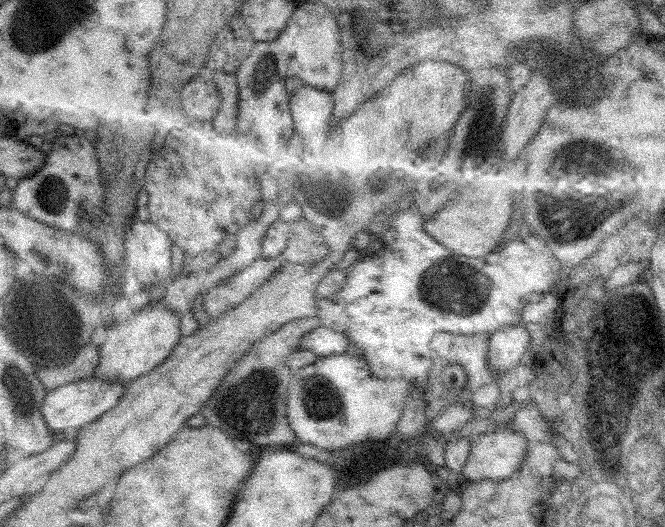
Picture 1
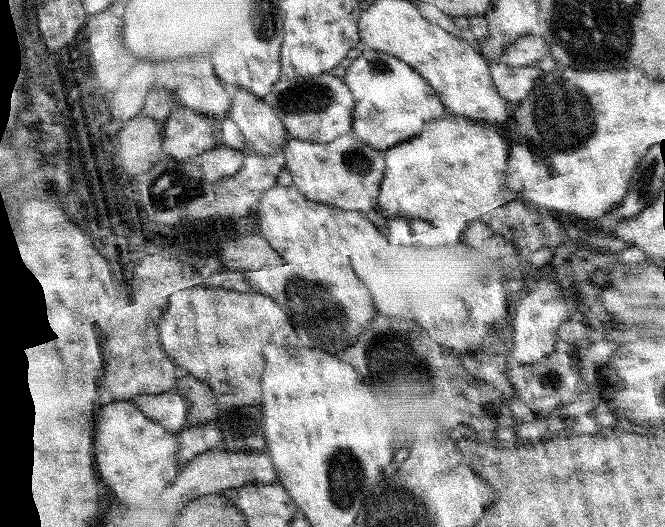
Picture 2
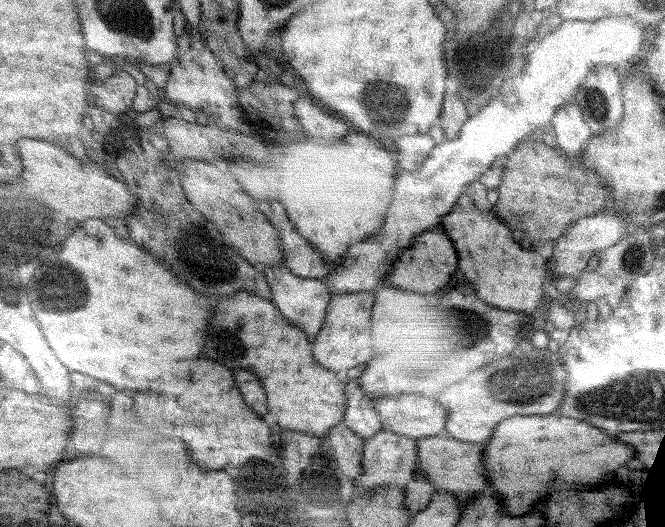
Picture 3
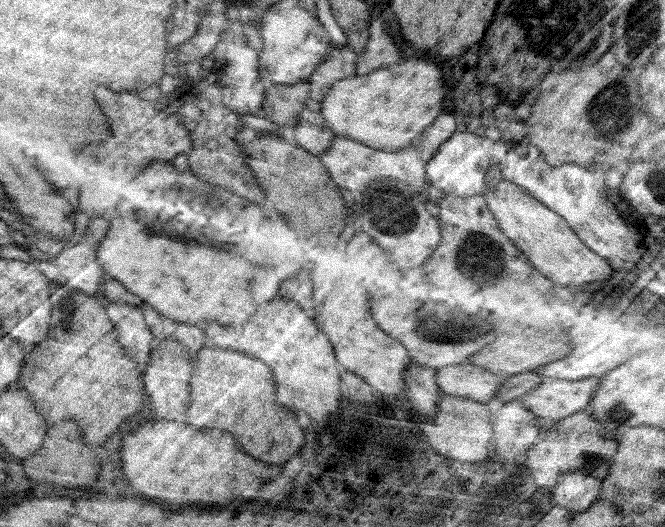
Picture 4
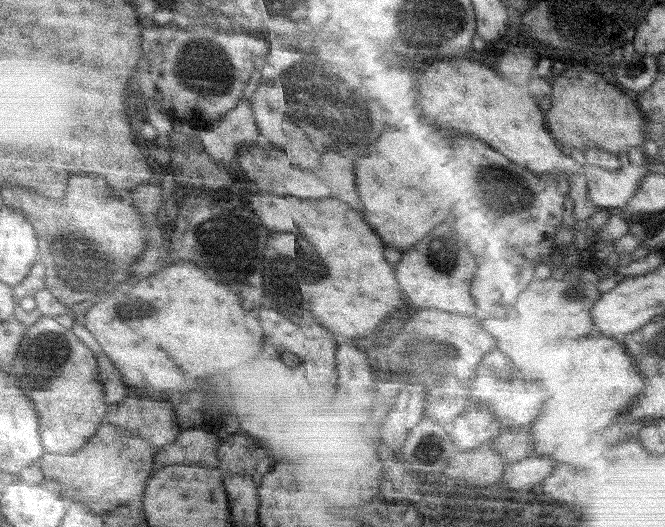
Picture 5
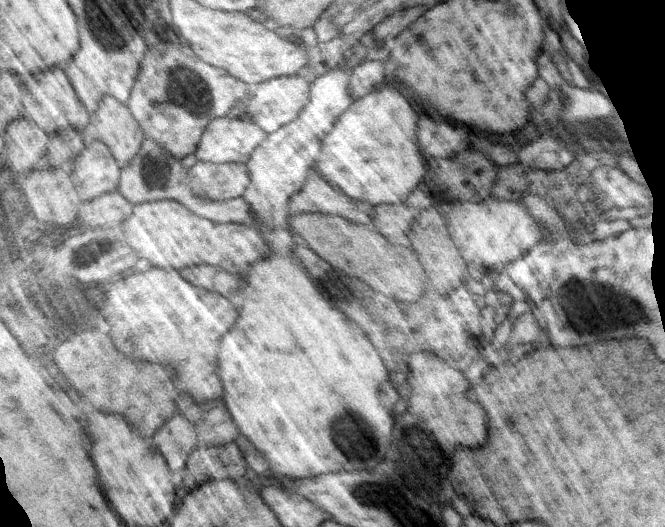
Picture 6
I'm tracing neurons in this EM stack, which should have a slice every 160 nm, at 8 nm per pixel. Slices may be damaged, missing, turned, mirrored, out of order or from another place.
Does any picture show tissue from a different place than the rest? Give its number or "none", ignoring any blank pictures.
1

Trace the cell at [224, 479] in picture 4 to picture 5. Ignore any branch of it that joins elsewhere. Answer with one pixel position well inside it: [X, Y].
[186, 504]

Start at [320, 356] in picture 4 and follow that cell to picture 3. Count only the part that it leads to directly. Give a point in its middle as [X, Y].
[221, 433]

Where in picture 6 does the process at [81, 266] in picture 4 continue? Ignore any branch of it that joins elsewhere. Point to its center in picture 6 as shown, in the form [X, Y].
[297, 513]

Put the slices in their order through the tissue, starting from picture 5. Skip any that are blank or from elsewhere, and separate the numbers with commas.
5, 2, 3, 6, 4

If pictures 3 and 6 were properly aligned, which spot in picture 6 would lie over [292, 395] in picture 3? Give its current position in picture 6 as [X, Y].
[176, 250]

